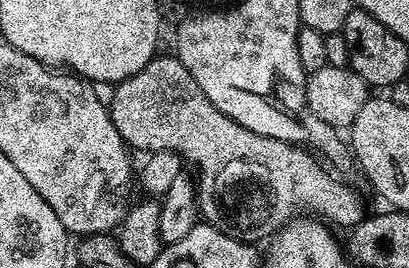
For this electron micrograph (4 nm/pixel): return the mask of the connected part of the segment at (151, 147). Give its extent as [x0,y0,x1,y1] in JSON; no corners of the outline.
[107,54,367,242]

